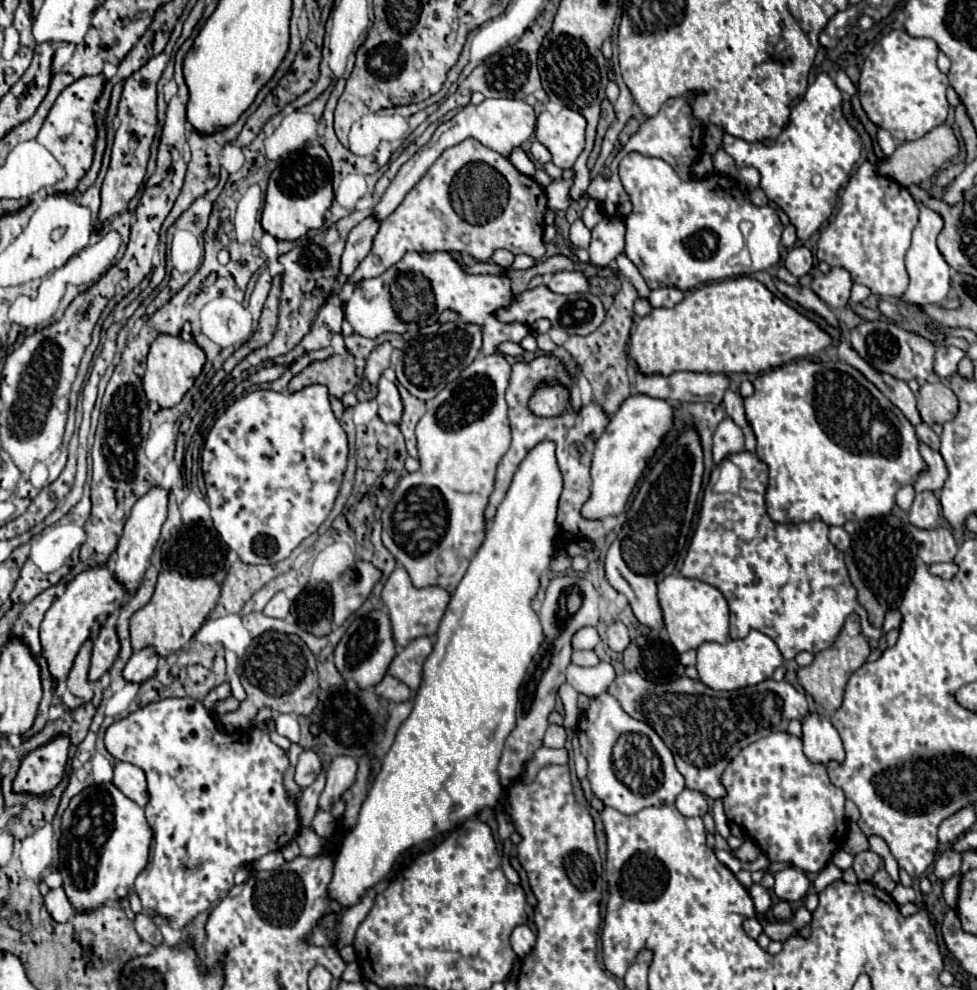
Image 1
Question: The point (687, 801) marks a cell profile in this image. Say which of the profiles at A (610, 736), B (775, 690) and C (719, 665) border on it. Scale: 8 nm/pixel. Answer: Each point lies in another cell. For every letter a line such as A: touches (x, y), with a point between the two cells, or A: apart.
A: touches (678, 795)
B: touches (698, 791)
C: apart

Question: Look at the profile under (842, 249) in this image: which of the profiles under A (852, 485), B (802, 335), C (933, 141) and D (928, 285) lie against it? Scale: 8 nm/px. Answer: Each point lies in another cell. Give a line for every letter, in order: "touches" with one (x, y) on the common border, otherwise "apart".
A: apart
B: apart
C: touches (889, 178)
D: touches (907, 251)

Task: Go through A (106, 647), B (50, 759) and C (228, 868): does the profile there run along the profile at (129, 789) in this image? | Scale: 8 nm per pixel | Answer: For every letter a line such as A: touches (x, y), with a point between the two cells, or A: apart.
A: apart
B: apart
C: touches (144, 775)

